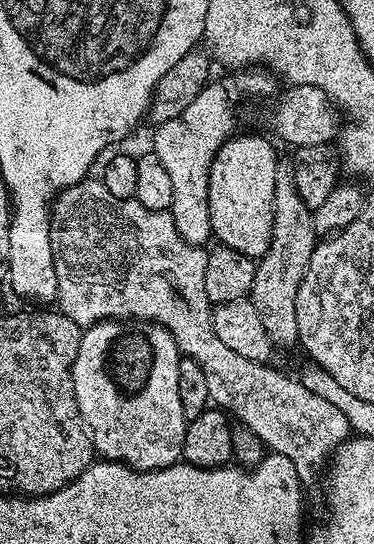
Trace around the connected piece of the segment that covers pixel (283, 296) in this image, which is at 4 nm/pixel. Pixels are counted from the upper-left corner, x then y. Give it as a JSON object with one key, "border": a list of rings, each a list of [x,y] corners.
{"border":[[[278,159],[271,246],[267,254],[263,254],[257,260],[255,282],[251,293],[252,302],[259,310],[259,318],[263,318],[263,326],[274,345],[297,344],[299,321],[295,319],[295,294],[299,294],[299,282],[303,282],[303,274],[307,274],[307,262],[317,249],[318,243],[319,237],[315,230],[313,213],[295,190],[292,159]]]}

